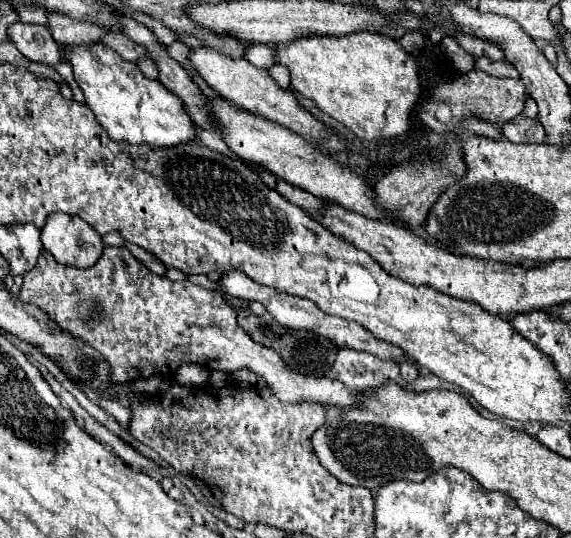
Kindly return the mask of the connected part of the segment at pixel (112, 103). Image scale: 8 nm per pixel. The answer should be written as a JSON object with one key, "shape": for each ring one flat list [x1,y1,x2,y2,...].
{"shape":[[102,44,74,46,66,58,74,68,86,104,92,108,100,126,116,142,164,148,180,146,180,142,192,142,196,138,196,124,192,124,184,102,160,84,160,80,146,78,134,62,124,62,116,52,106,50]]}

